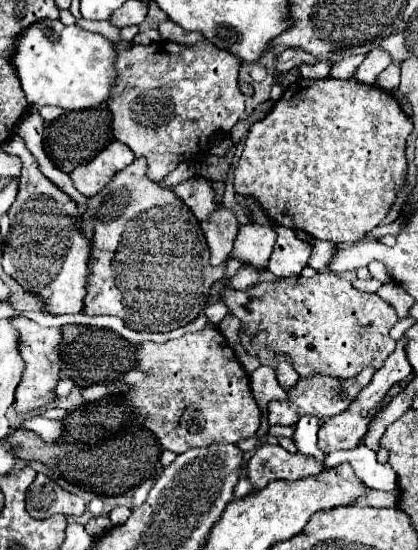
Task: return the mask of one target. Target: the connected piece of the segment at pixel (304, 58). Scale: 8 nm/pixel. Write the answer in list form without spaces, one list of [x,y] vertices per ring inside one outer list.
[[[288,48],[278,56],[276,70],[290,72],[292,68],[298,68],[300,64],[316,64],[316,58],[312,58],[312,54],[300,50],[300,48]]]

